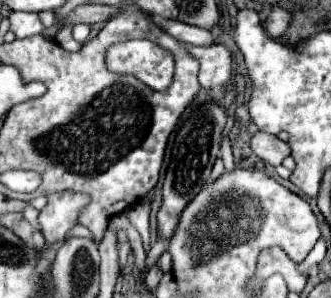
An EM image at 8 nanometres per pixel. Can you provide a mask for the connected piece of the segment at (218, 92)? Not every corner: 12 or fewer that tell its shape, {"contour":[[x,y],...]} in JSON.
{"contour":[[223,45],[193,47],[199,83],[213,101],[231,79],[231,53]]}

